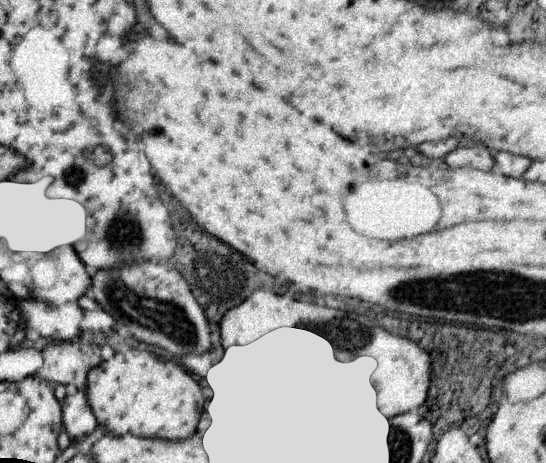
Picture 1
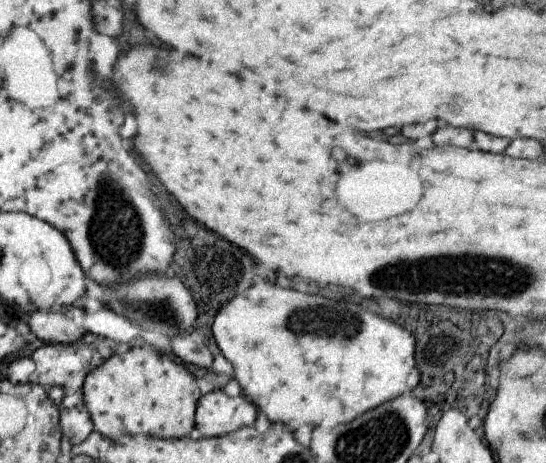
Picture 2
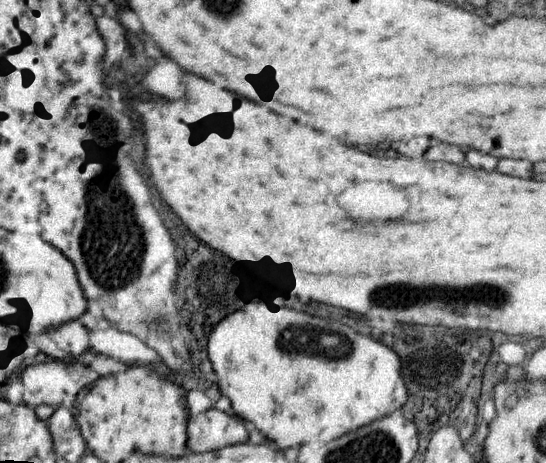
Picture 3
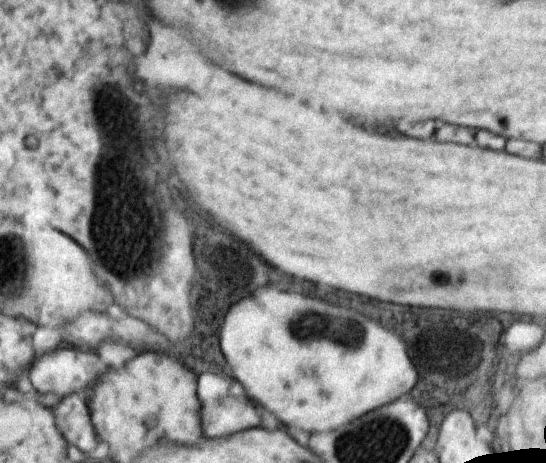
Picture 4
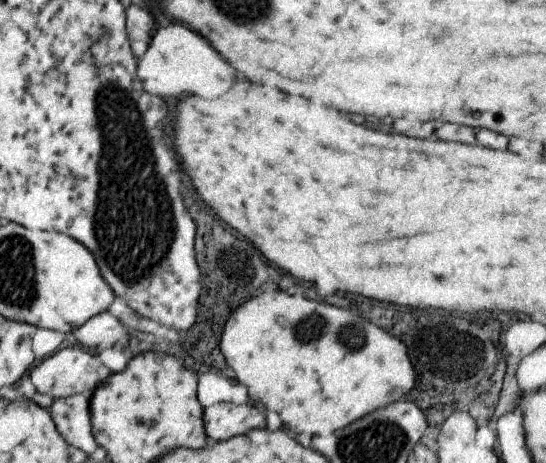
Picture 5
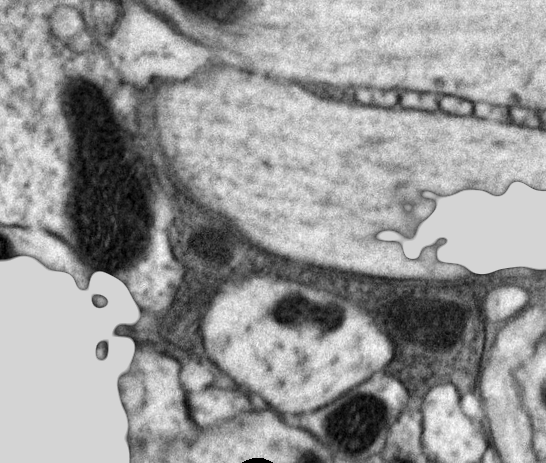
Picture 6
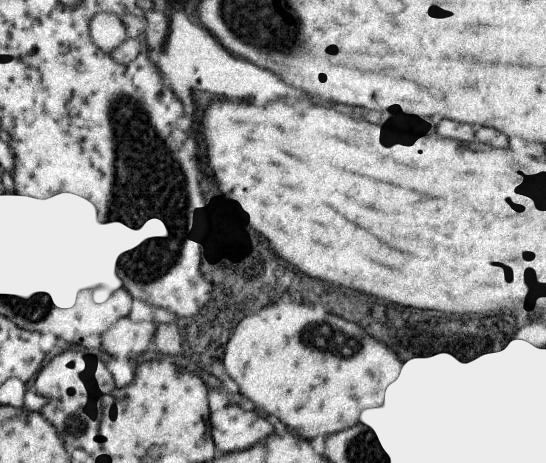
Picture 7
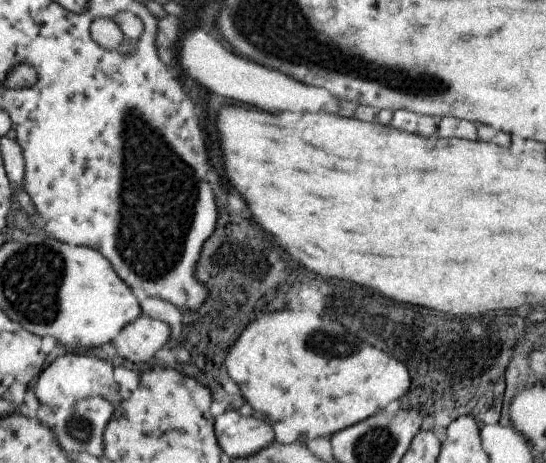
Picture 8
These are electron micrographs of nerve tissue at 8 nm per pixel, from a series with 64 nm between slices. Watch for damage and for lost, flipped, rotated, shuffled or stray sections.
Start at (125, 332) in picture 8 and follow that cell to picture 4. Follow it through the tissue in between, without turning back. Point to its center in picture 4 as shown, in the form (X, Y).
(94, 328)

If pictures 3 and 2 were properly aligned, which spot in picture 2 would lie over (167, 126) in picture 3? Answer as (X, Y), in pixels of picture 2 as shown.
(174, 111)

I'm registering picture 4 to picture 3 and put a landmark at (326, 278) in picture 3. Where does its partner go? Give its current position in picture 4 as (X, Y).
(335, 261)

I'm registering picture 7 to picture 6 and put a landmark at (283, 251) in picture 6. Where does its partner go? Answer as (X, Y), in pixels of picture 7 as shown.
(310, 273)

